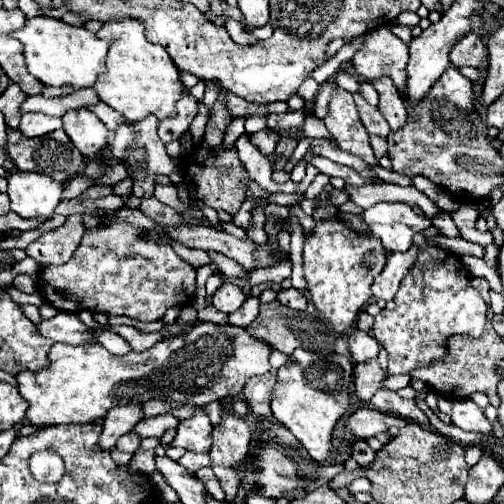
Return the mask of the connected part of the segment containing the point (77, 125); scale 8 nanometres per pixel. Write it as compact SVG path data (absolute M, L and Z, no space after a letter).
M66 111L62 121L66 135L86 159L92 159L108 145L108 129L92 111Z

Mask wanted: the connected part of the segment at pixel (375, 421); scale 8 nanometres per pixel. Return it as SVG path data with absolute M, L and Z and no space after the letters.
M362 407L348 417L348 429L352 431L352 435L356 435L360 439L374 437L380 431L388 431L390 427L402 427L406 423L408 421L402 417L386 415L376 409L368 409L368 407Z

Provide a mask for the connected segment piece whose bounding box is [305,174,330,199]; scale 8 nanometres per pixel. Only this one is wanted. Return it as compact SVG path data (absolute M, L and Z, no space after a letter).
M318 174L314 181L310 184L305 191L306 199L313 199L324 189L324 186L330 181L330 176L325 174Z

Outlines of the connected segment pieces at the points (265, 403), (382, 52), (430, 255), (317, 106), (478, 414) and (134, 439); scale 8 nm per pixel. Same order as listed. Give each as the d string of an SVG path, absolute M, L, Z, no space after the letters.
M266 373L254 379L248 379L242 395L250 407L250 411L254 413L254 417L260 419L270 419L272 411L270 411L270 393L272 387L276 383L276 375L274 373Z
M378 27L364 35L364 45L352 57L352 67L362 81L374 81L382 75L390 77L398 89L406 89L406 63L408 63L408 47L392 33L390 27Z
M422 233L414 235L414 245L418 245L420 251L394 297L396 309L380 311L372 327L372 335L390 355L390 375L408 375L418 367L444 359L448 351L446 343L452 335L482 335L486 323L486 303L482 295L470 287L470 275L462 261L448 265L446 259L450 253L438 245L430 245Z
M324 83L316 95L316 103L314 103L314 115L324 119L326 113L328 113L328 97L330 97L330 91L336 89L334 83Z
M471 399L456 401L452 405L452 421L456 427L464 431L488 434L492 431L492 423L485 417L483 409Z
M126 433L118 439L116 443L116 449L118 451L136 451L138 449L138 443L140 443L140 437L138 435L132 435L132 433Z

